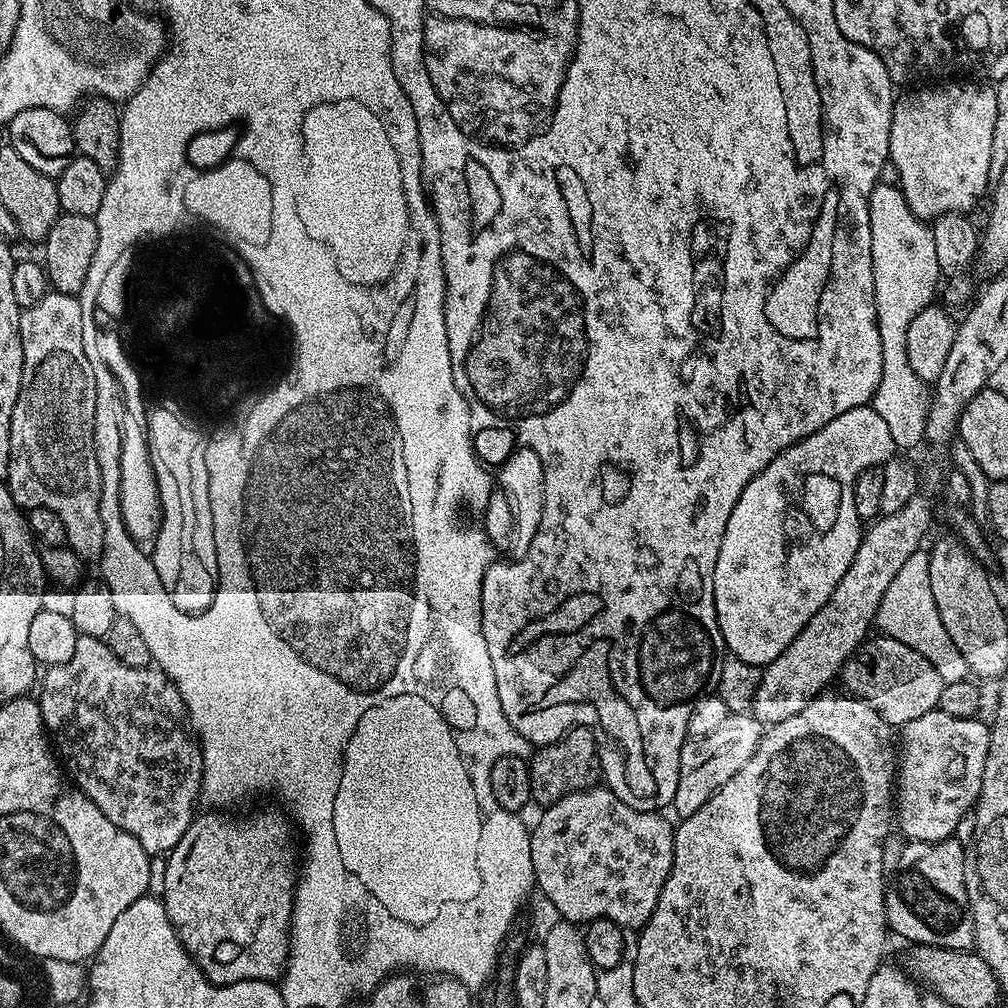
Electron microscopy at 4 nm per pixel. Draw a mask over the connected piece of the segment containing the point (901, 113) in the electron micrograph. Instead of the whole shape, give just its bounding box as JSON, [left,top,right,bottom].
[888,78,998,222]

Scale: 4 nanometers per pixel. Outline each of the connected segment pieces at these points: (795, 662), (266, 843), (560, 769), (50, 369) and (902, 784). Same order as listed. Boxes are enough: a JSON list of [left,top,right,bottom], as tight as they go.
[[750,495,932,726],[162,810,298,984],[528,726,602,806],[6,290,106,561],[894,711,990,841]]

